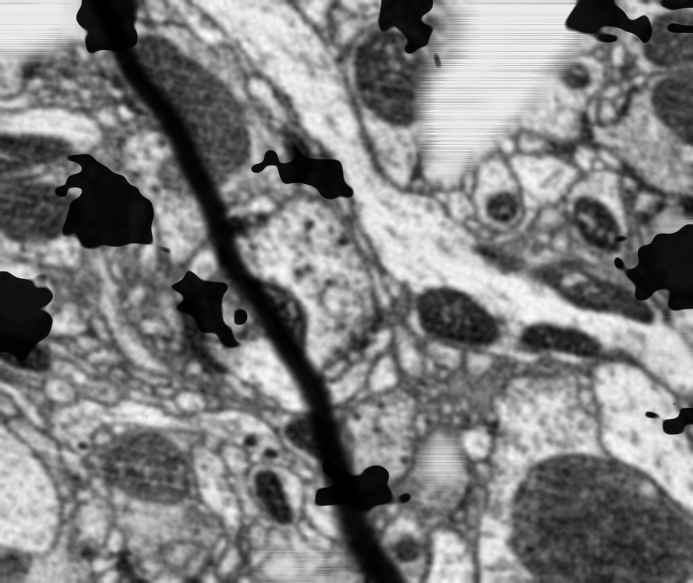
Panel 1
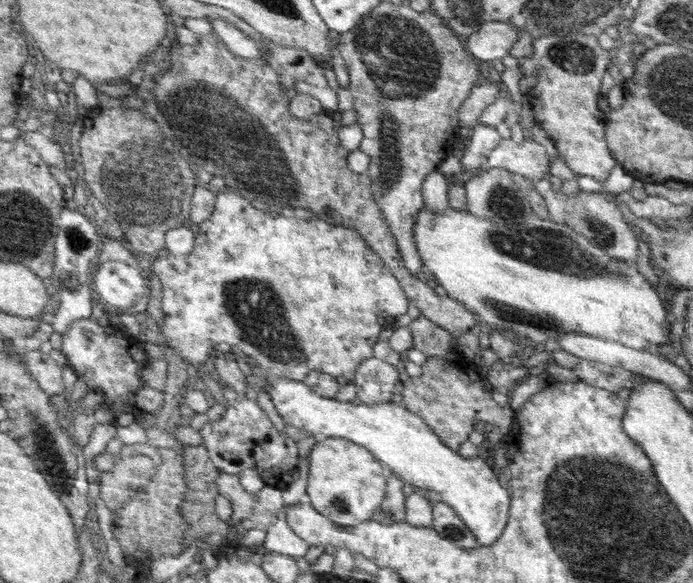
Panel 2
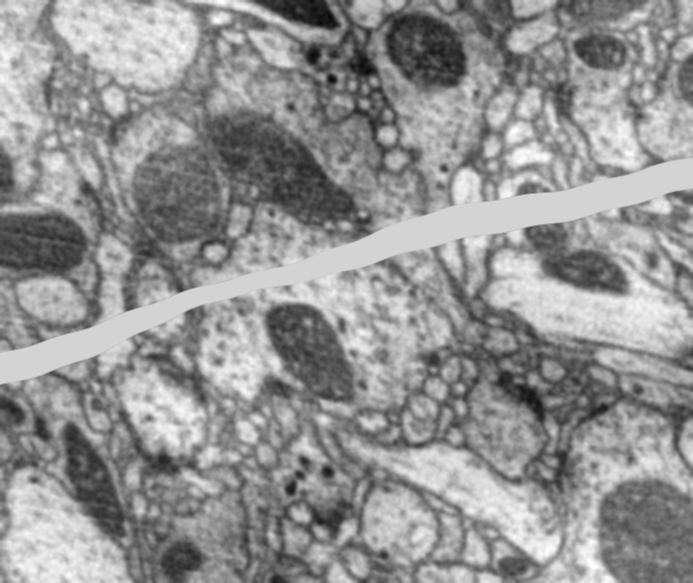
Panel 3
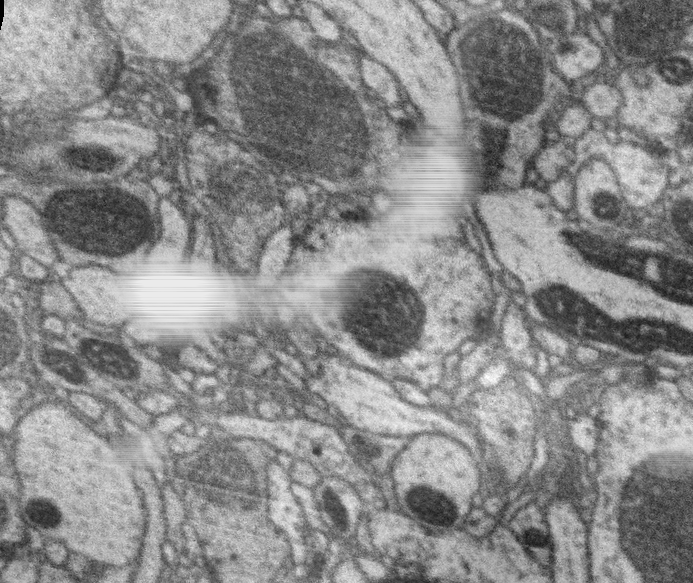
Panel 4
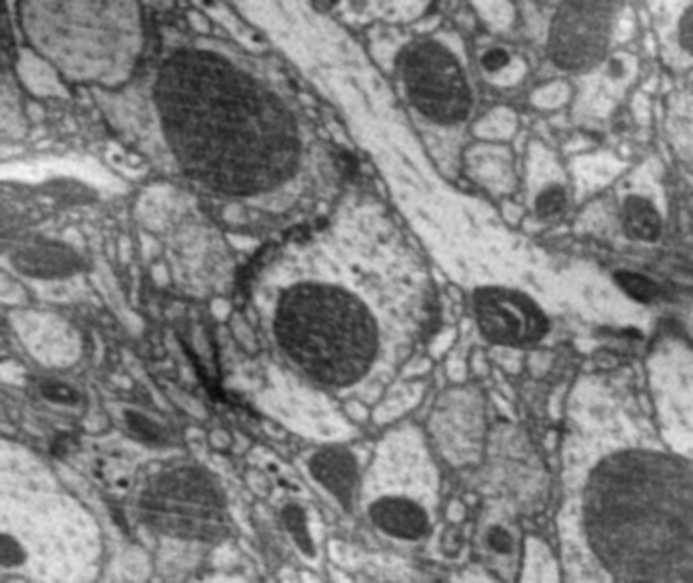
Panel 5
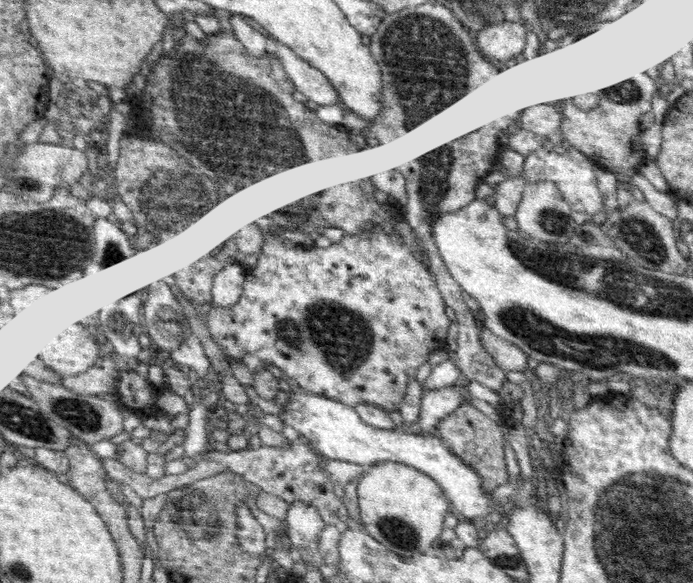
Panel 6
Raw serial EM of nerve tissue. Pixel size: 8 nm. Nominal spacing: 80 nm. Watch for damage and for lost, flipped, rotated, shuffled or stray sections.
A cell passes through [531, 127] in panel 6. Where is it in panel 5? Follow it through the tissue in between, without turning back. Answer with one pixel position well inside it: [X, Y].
[551, 96]

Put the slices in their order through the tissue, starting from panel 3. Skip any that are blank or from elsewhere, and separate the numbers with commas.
3, 2, 6, 4, 1, 5

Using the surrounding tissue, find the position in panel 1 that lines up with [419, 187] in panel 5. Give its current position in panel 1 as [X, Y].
[366, 183]

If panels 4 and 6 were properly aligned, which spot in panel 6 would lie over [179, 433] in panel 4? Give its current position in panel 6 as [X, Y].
[146, 477]

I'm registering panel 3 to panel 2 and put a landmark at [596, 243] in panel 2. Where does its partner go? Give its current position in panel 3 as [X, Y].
[639, 264]

